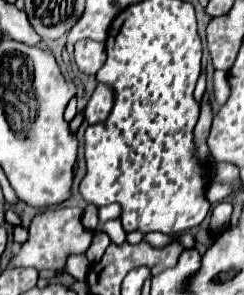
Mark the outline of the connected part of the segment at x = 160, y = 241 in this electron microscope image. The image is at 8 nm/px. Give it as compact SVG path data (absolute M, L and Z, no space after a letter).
M151 232L144 234L143 239L152 246L162 248L172 241L172 237L160 232Z

